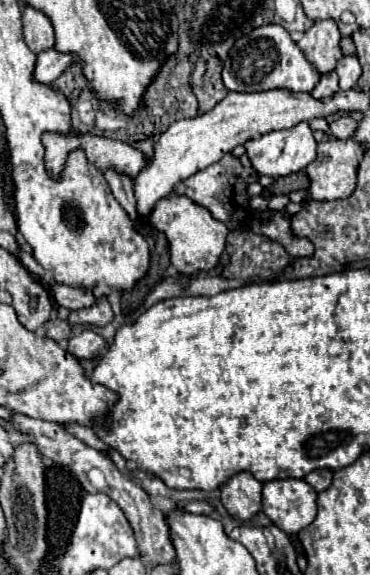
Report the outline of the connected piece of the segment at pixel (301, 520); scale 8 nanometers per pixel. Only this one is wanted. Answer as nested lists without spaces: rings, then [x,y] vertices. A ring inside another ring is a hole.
[[[275,479],[263,485],[263,513],[285,533],[299,533],[317,517],[317,491],[303,479]]]

